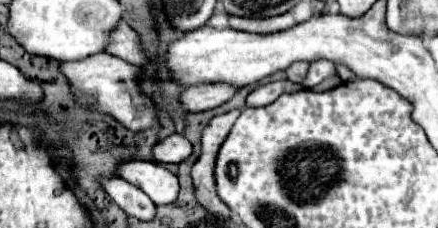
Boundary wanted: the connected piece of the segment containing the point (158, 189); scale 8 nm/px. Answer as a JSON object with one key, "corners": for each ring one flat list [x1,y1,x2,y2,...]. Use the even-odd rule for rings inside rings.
{"corners":[[122,160,116,166,116,174,126,182,140,188,152,198,154,204,170,204,176,200,180,190,176,174,166,170,162,164,146,160]]}

